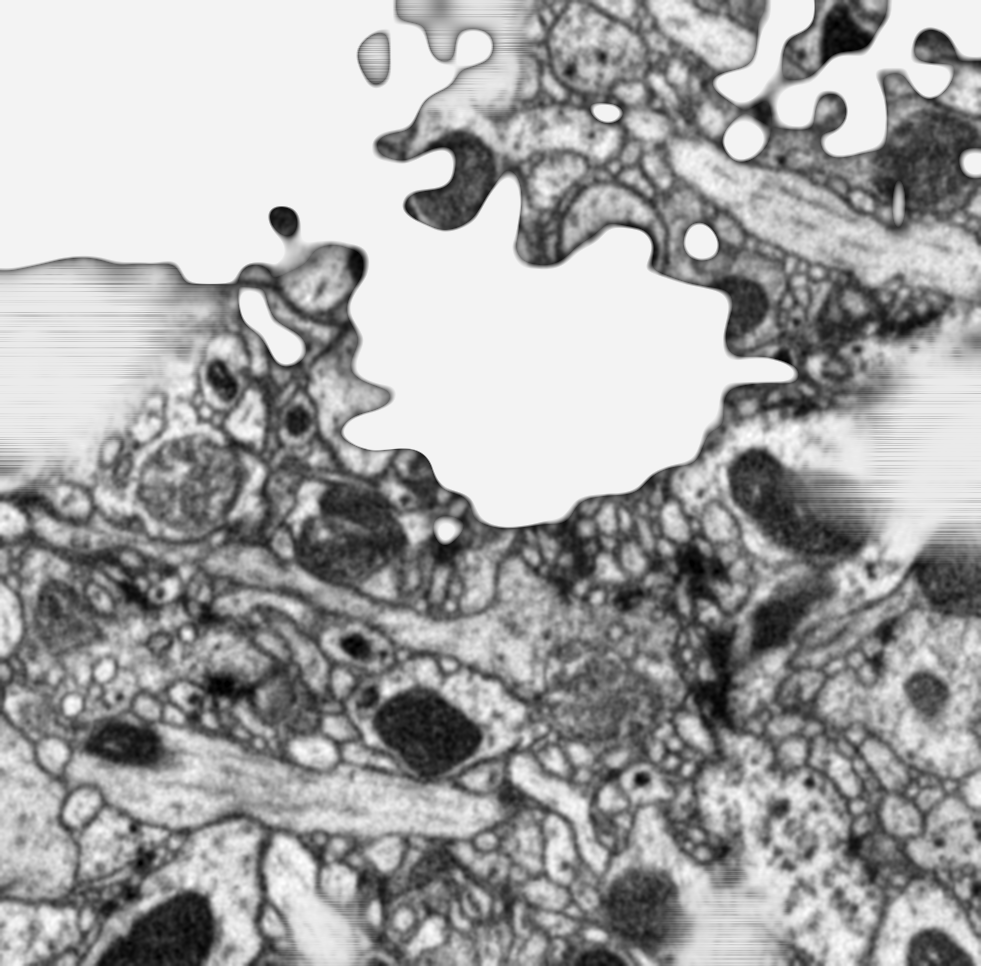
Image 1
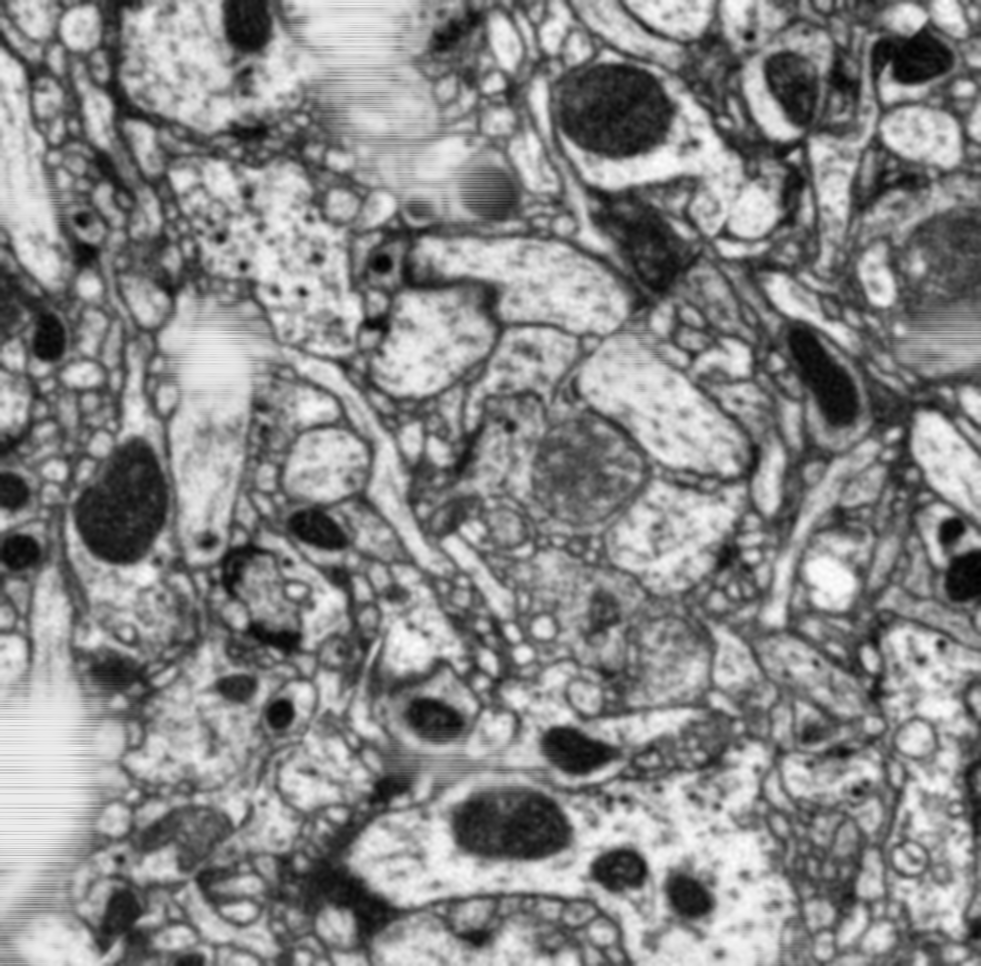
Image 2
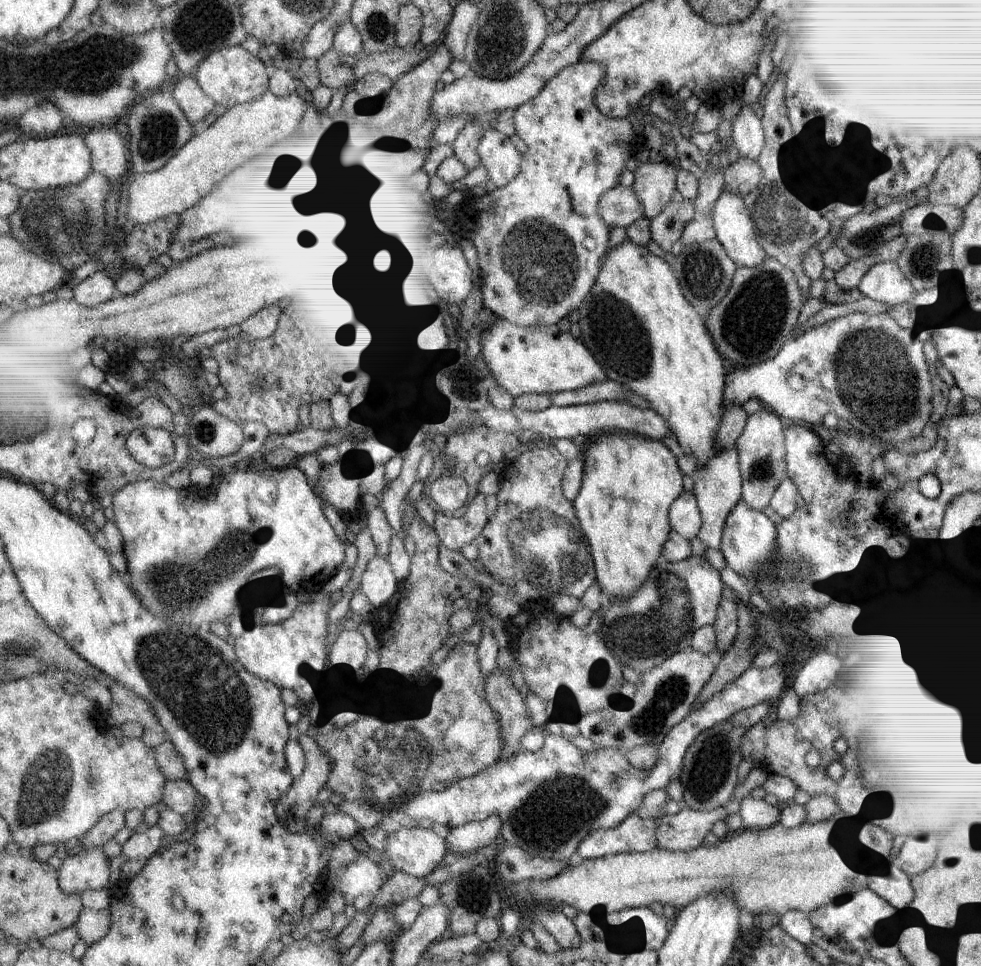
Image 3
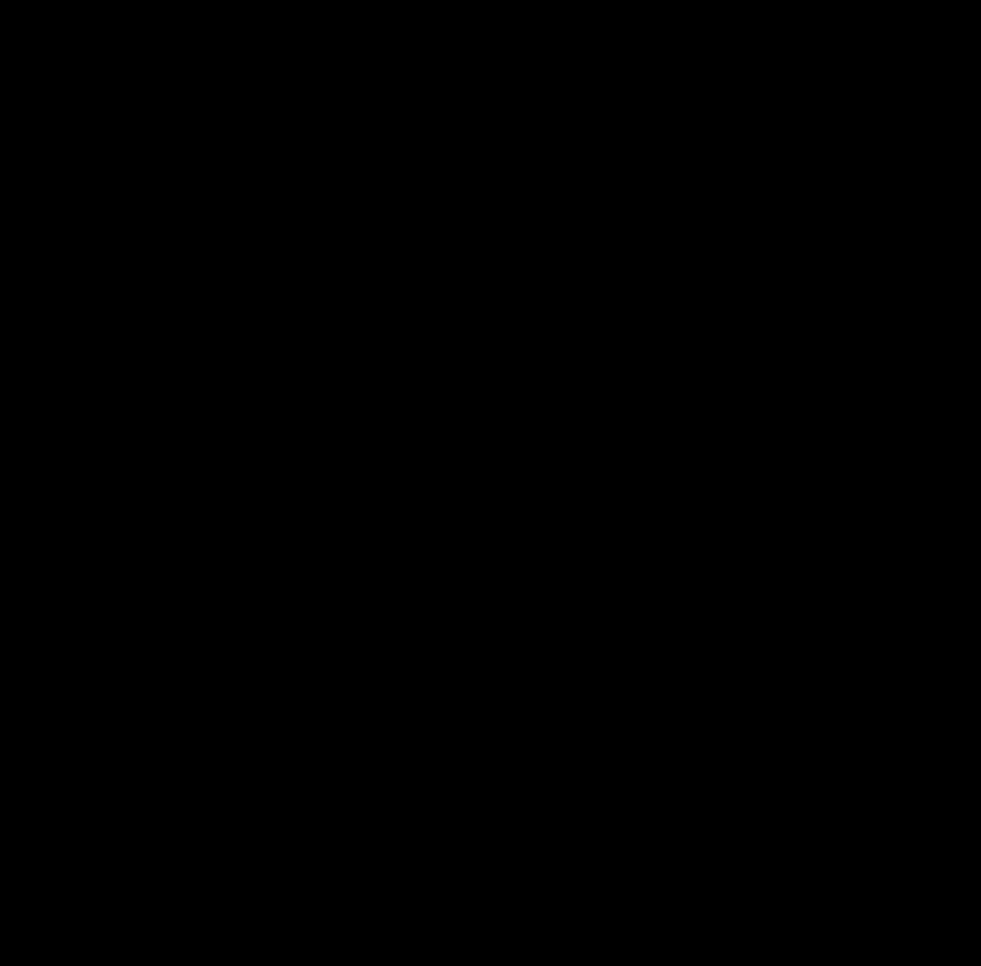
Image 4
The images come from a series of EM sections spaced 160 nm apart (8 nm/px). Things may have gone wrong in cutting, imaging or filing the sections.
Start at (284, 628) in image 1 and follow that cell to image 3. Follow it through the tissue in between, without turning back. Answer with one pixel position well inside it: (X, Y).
(736, 659)

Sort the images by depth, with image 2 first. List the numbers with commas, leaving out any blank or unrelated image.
2, 3, 1

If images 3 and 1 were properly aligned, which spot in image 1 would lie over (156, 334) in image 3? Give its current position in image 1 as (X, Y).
(834, 261)

